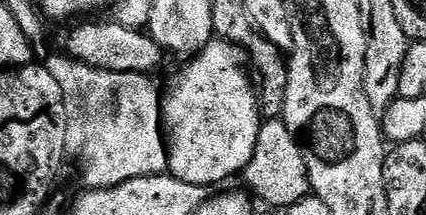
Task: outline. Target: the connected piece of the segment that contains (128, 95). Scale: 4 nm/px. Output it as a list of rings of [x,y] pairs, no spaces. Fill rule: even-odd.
[[[54,54],[43,59],[43,68],[59,83],[64,95],[65,134],[64,146],[69,159],[78,158],[82,178],[87,189],[114,188],[136,177],[163,175],[169,167],[164,125],[162,123],[162,92],[147,73],[102,71],[74,61],[69,55]]]

